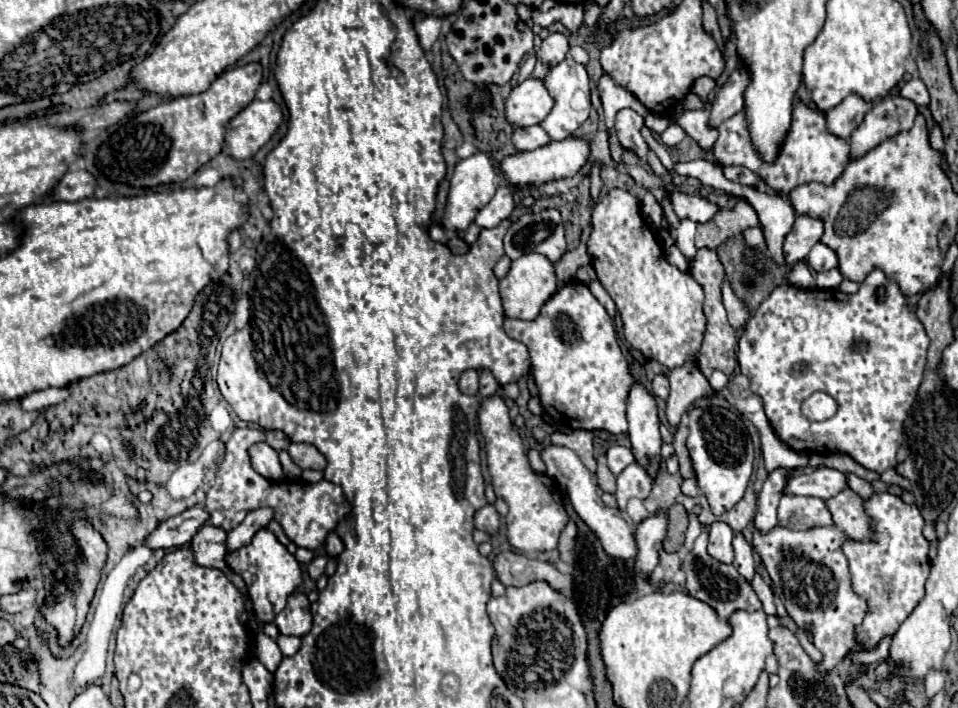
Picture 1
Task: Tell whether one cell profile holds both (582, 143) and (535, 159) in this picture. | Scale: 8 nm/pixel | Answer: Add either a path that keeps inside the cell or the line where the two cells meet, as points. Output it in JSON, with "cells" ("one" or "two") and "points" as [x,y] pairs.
{"cells":"one","points":[[559,152]]}

